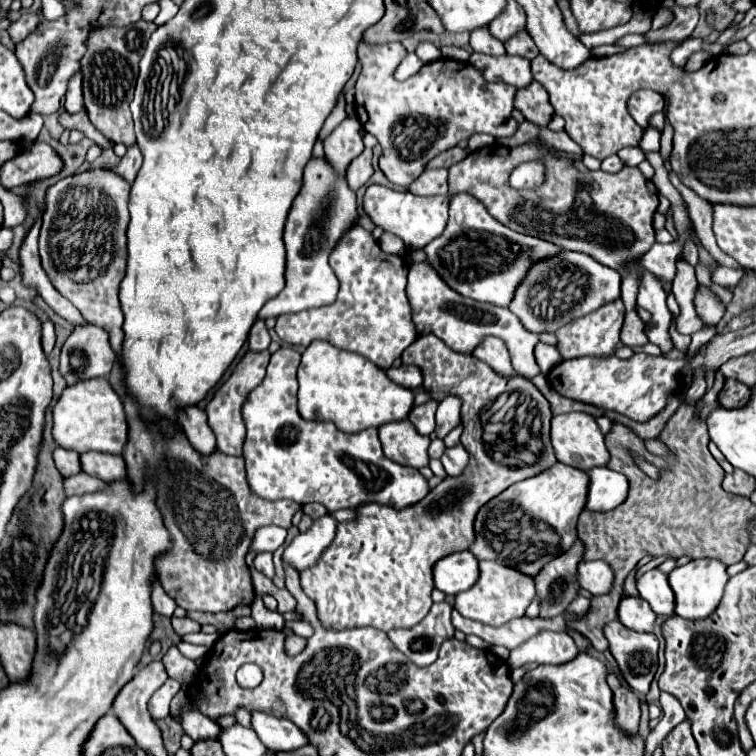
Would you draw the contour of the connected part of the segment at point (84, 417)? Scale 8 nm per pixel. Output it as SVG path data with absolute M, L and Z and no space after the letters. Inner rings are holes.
M91 378L63 390L53 408L53 438L61 448L69 448L79 454L89 450L121 454L127 442L125 410L121 398L109 386L107 378Z

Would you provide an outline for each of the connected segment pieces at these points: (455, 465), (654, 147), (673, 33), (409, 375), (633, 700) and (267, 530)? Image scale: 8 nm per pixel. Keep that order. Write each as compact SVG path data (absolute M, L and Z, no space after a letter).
M457 444L443 452L441 462L443 462L447 474L461 474L461 470L465 470L465 466L469 462L469 454L461 444Z
M647 128L645 138L641 140L639 146L643 152L659 152L659 132L653 128Z
M671 4L671 8L675 12L673 26L667 26L663 30L649 30L649 32L645 32L643 36L645 36L647 44L665 42L665 40L685 40L687 36L691 36L691 32L697 26L699 8L679 8L675 4Z
M417 366L391 368L391 370L387 372L387 376L389 376L393 382L397 382L397 384L401 384L401 386L405 386L405 388L417 388L417 386L423 384L423 374L421 374L421 370L419 370Z
M609 674L607 676L607 684L613 692L613 704L615 704L615 724L629 734L631 738L637 734L637 726L639 726L639 696L629 690L627 686L623 686L617 676Z
M263 526L255 532L249 552L275 552L283 542L285 542L287 530L285 528L277 528L277 526Z

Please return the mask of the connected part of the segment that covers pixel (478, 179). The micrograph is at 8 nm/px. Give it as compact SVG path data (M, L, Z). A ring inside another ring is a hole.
M527 142L517 148L485 146L471 152L465 160L449 168L449 196L461 192L477 198L507 228L545 238L557 246L565 246L565 250L589 254L611 268L613 262L619 264L625 258L643 256L655 242L653 214L659 206L657 188L651 180L643 178L639 168L625 166L617 174L591 172L583 162L557 160L543 150L541 142ZM537 158L549 166L549 182L541 190L513 190L509 186L511 170L525 160Z

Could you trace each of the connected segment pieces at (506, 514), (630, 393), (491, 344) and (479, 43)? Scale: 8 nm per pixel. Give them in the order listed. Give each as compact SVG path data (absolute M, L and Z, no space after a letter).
M561 462L533 478L509 486L479 510L475 522L477 542L473 542L471 552L481 560L493 560L527 576L537 576L547 562L565 554L575 544L577 518L587 504L587 486L587 472Z
M633 354L629 360L619 360L617 356L609 358L585 356L585 358L573 358L569 362L559 362L547 374L547 378L561 396L595 404L605 410L615 410L633 420L645 422L665 406L669 392L677 392L681 388L685 364L687 358L669 360L665 356L651 356L651 354Z
M485 338L485 342L481 342L481 346L477 346L477 350L473 350L473 356L479 358L481 362L489 364L497 374L503 374L507 378L515 376L509 350L499 338Z
M477 30L471 34L471 46L475 52L481 52L481 54L491 54L491 56L503 56L507 54L505 52L505 46L501 42L497 42L489 30Z

